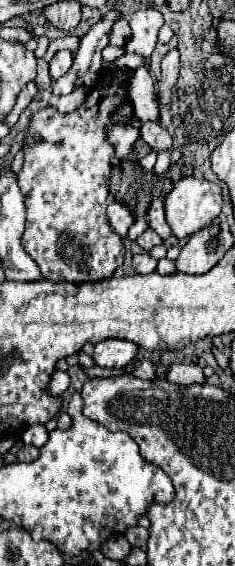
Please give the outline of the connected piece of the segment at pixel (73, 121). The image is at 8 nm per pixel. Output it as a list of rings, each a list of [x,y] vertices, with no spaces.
[[[113,71],[101,75],[101,87],[93,87],[87,93],[85,103],[69,115],[59,113],[53,107],[41,109],[29,125],[27,137],[41,137],[41,141],[29,141],[25,147],[25,163],[19,171],[19,187],[27,187],[27,225],[21,237],[21,245],[39,265],[41,273],[49,281],[67,281],[67,283],[95,283],[113,277],[113,273],[123,265],[125,245],[123,239],[111,229],[107,219],[107,195],[109,195],[109,173],[111,173],[111,155],[113,147],[105,141],[105,125],[109,115],[123,103],[127,95],[123,89],[125,79],[131,71]]]

